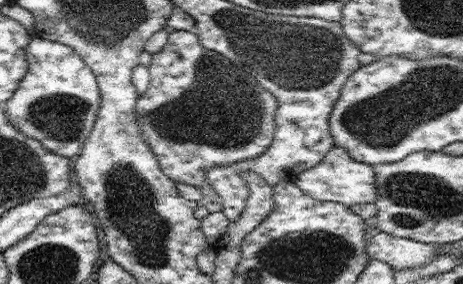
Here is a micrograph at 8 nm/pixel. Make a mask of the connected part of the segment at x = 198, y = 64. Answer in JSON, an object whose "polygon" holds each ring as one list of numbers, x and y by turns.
{"polygon":[[173,31,168,36,168,41,164,46,162,51,154,54,151,59,151,64,148,66,149,76,150,76,150,87,139,95,138,102,135,106,134,115,136,117,137,123,141,128,141,135,145,142,152,148,153,154,158,159,160,168,166,176,169,176,176,184,186,183,195,186,202,194,203,197,199,204,205,206,209,213,220,212,223,209,222,199,218,196,218,193,212,188,211,184,207,181,206,173,215,166,230,166,231,164,236,164,237,162,242,162,243,160,252,160,259,158,262,154,266,153,269,147,272,145,272,141,275,135,275,112,277,109,276,97,256,82,248,70,240,70,240,66,234,64,228,58,223,55,218,54,218,52,204,49,200,45,200,38,196,31]]}

